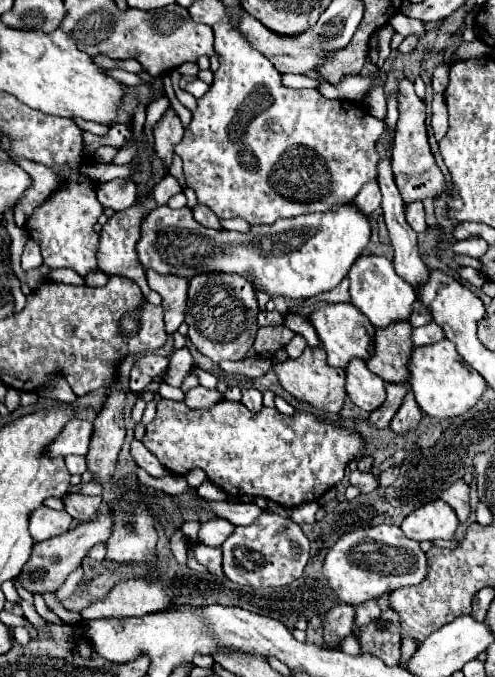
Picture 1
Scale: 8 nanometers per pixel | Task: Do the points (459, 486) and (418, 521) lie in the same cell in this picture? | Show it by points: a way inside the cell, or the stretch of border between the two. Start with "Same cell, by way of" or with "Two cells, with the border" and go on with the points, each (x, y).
Two cells, with the border (440, 499), (444, 500), (451, 508), (453, 508), (460, 522)

